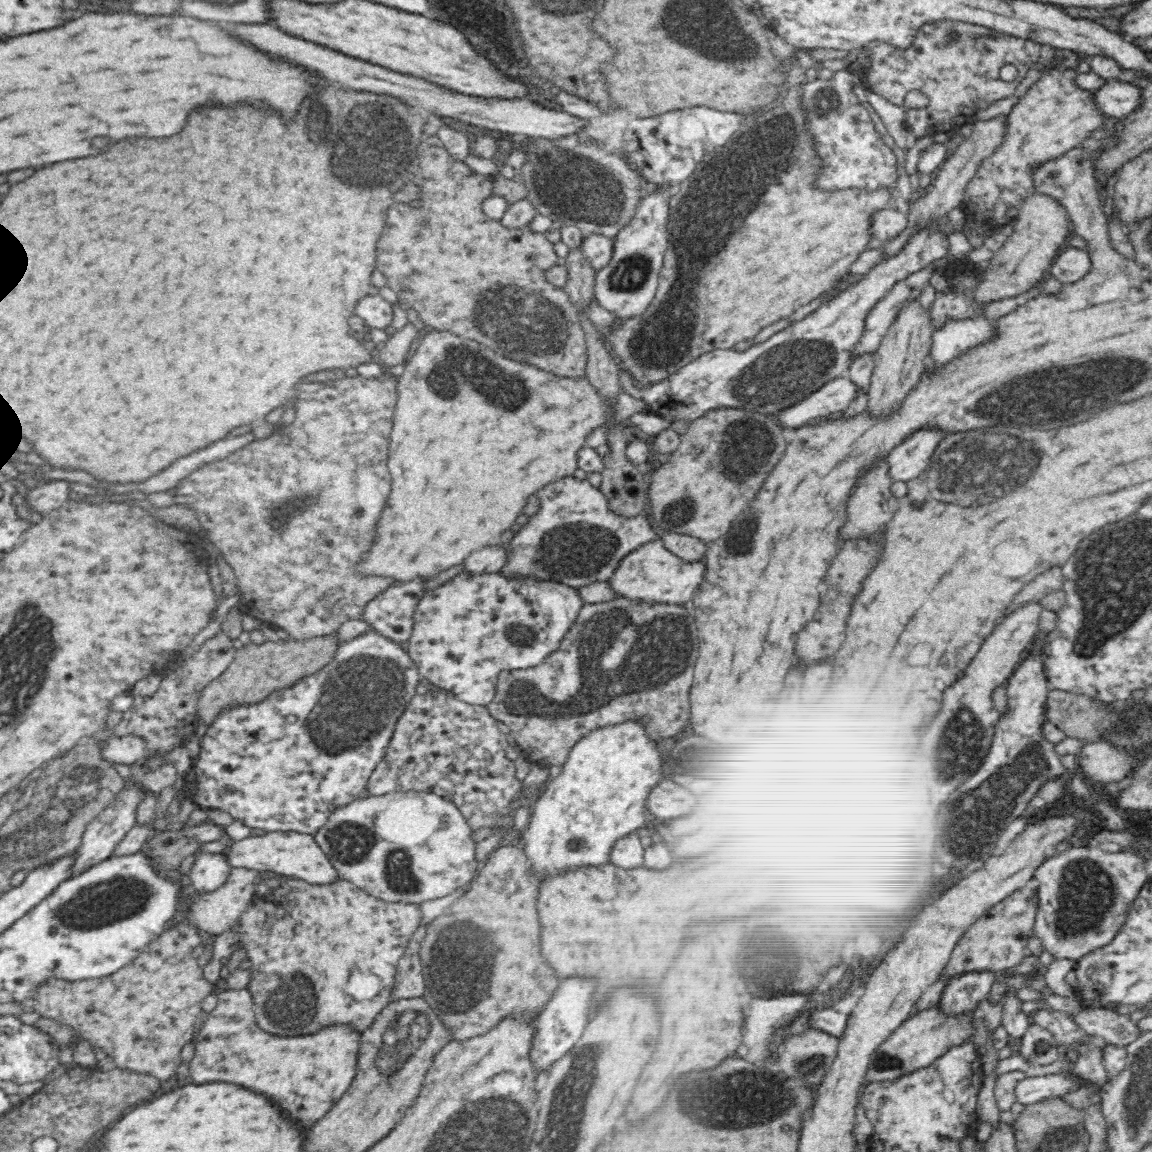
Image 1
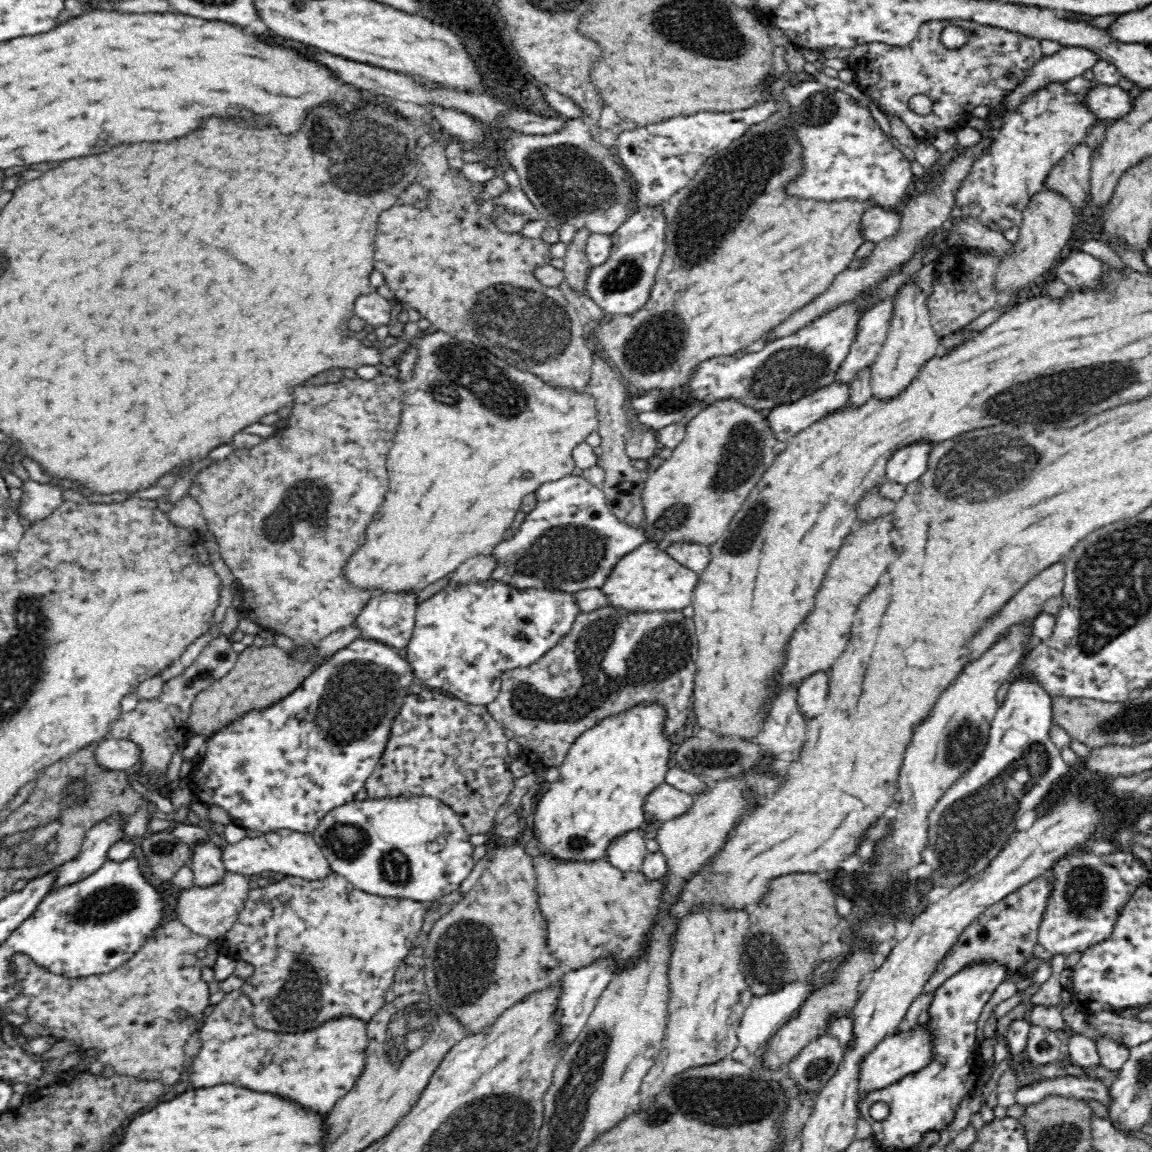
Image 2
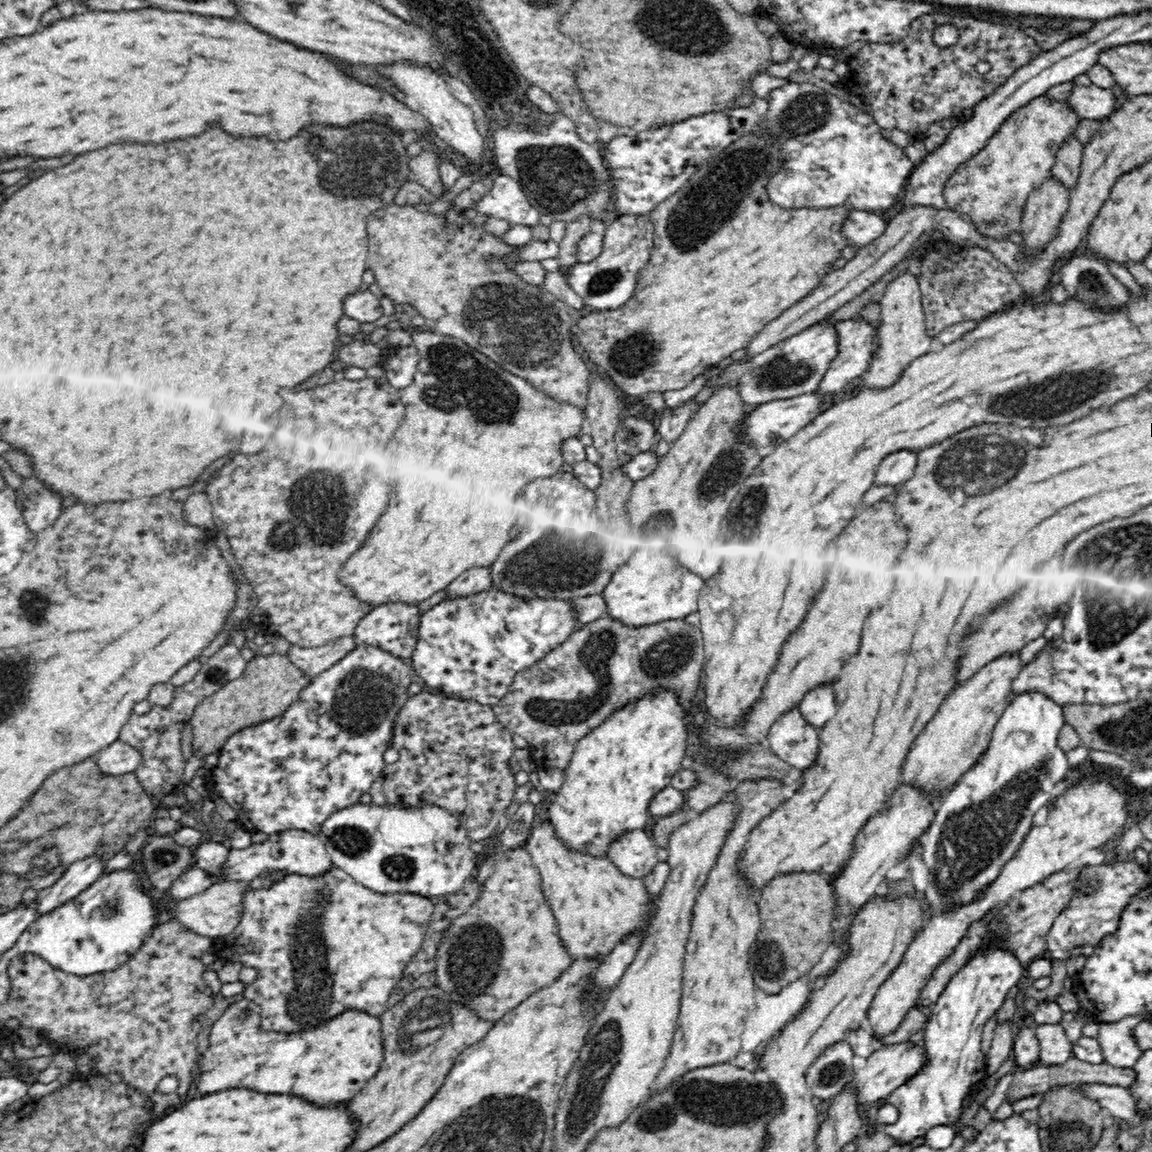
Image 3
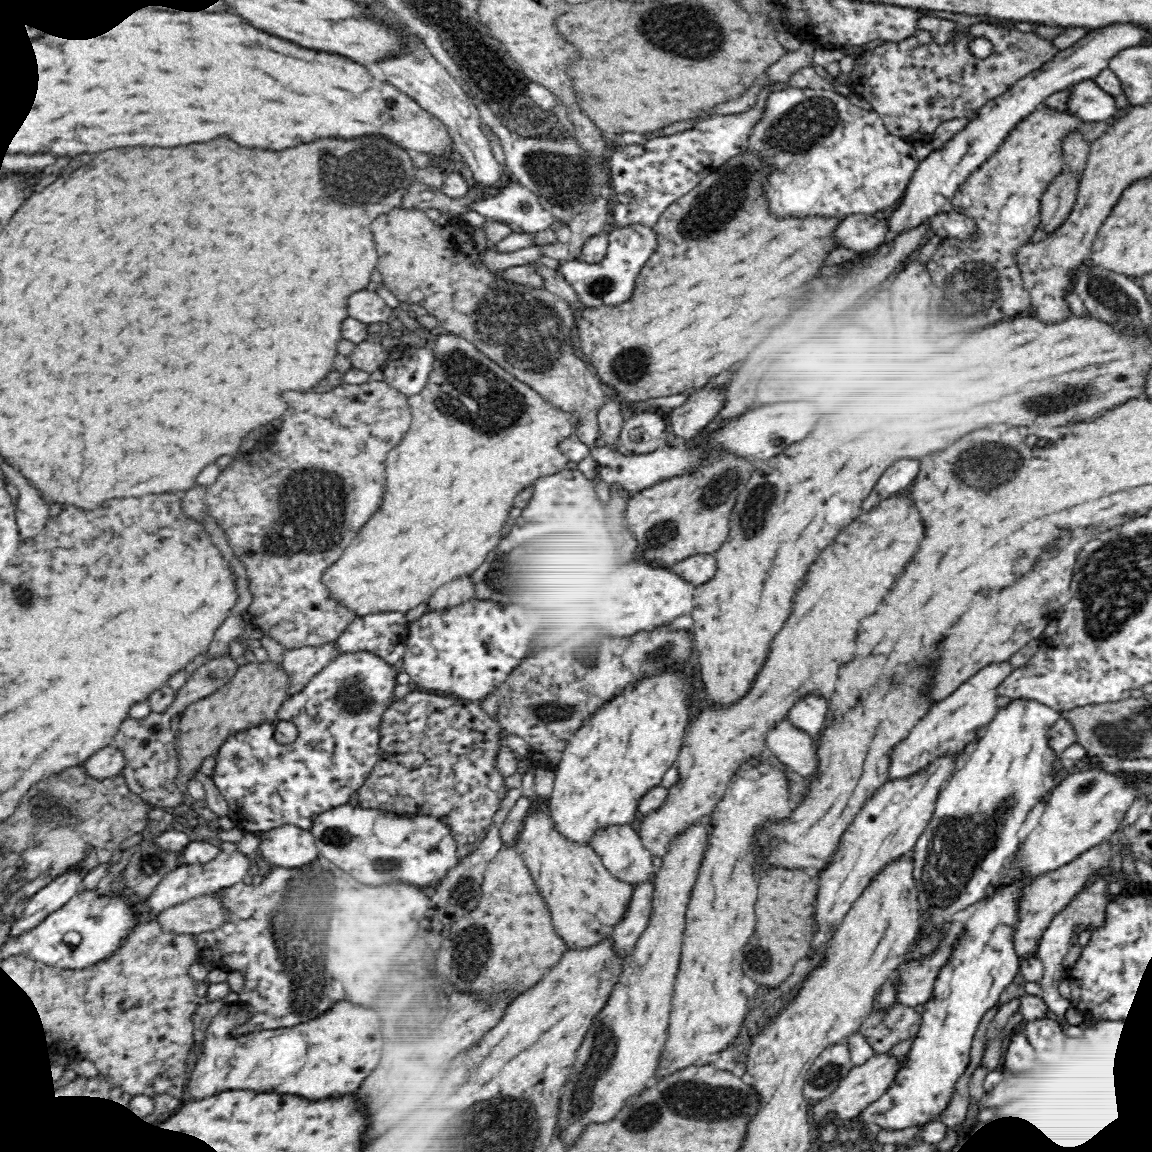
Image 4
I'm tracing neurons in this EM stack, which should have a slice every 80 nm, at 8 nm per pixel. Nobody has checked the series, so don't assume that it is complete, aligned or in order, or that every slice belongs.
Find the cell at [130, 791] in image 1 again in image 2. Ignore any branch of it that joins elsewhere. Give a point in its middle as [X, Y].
[94, 853]

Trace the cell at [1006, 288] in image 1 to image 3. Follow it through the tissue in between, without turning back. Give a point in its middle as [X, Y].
[1046, 207]

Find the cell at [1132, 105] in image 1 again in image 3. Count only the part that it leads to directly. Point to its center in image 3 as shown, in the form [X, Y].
[1091, 103]

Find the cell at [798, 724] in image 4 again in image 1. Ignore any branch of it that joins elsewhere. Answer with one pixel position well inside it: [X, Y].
[816, 680]

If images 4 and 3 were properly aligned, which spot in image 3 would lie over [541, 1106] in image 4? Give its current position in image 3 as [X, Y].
[548, 1107]

